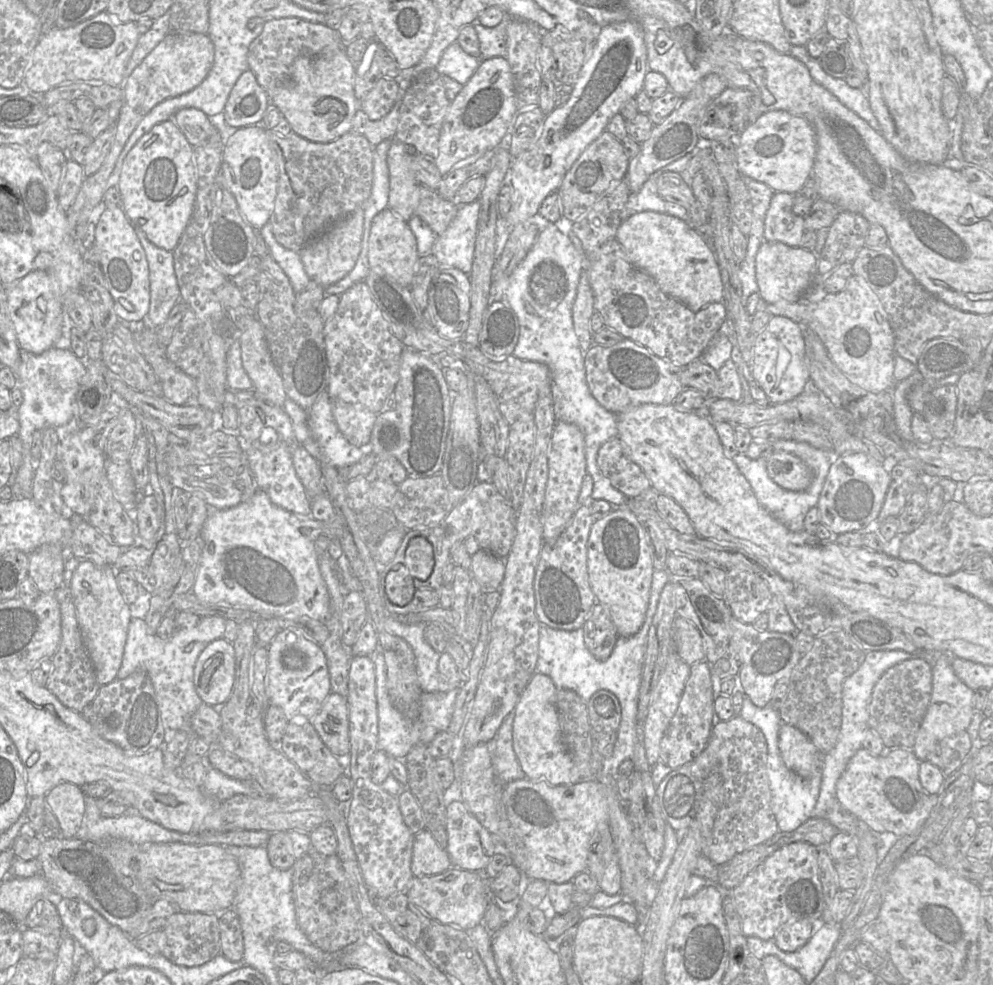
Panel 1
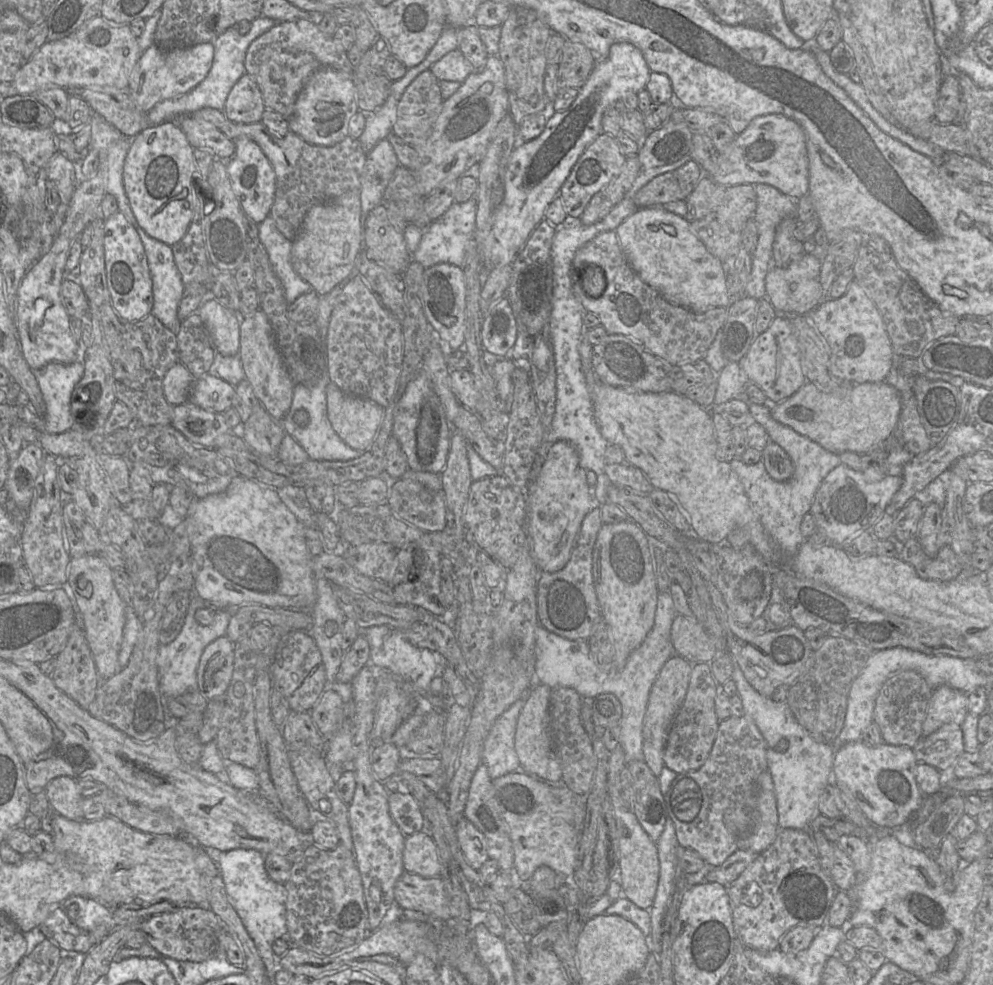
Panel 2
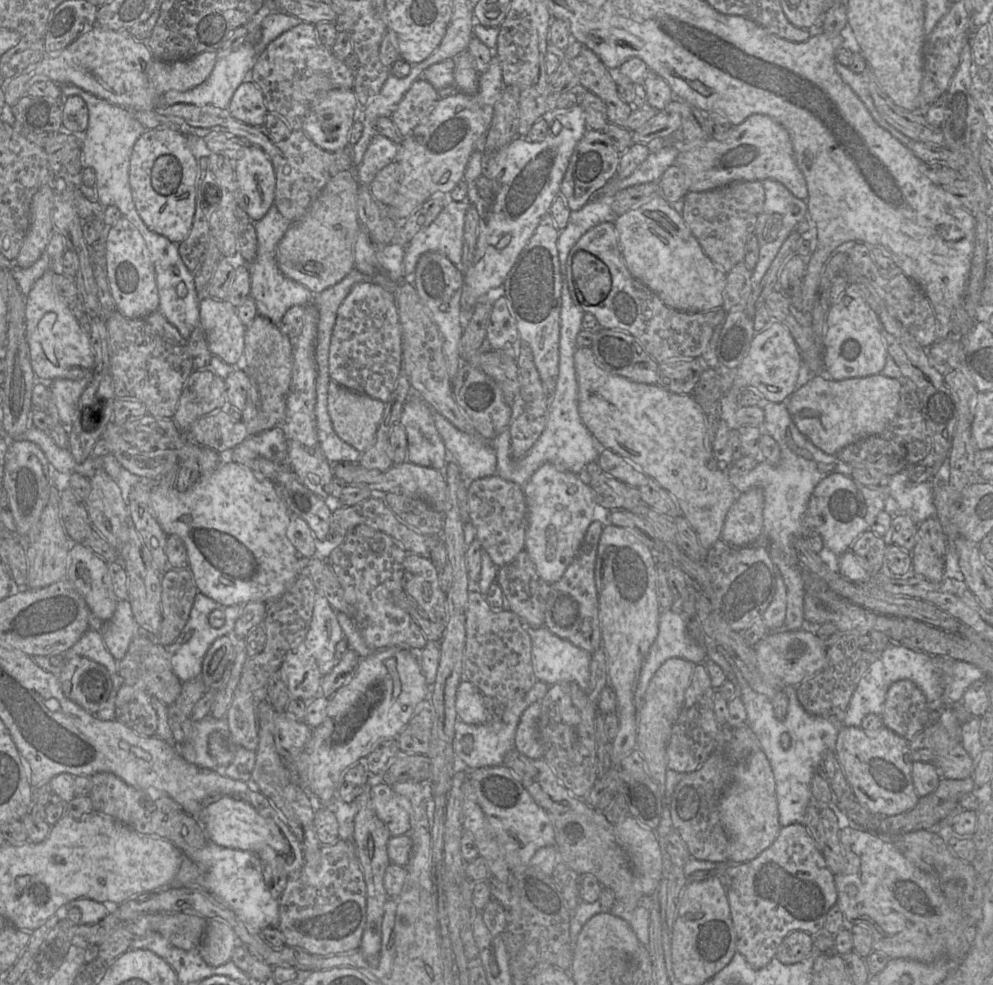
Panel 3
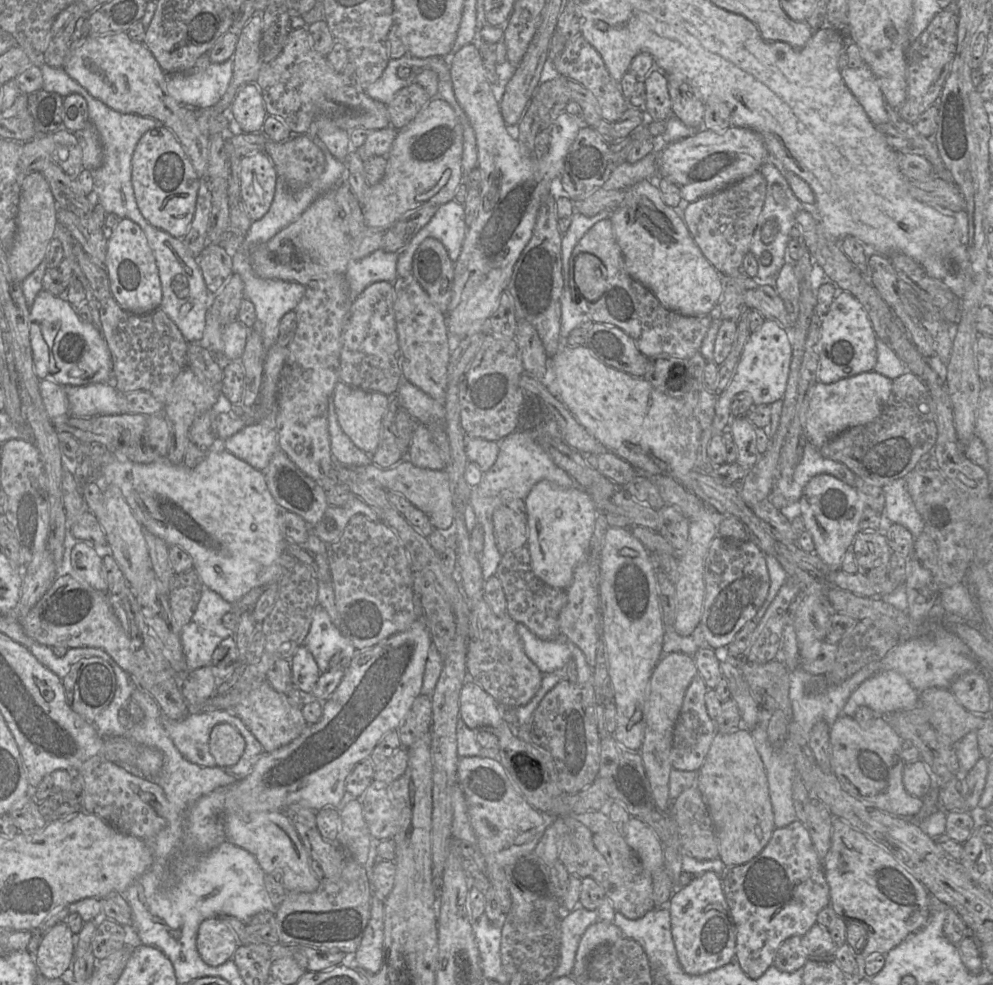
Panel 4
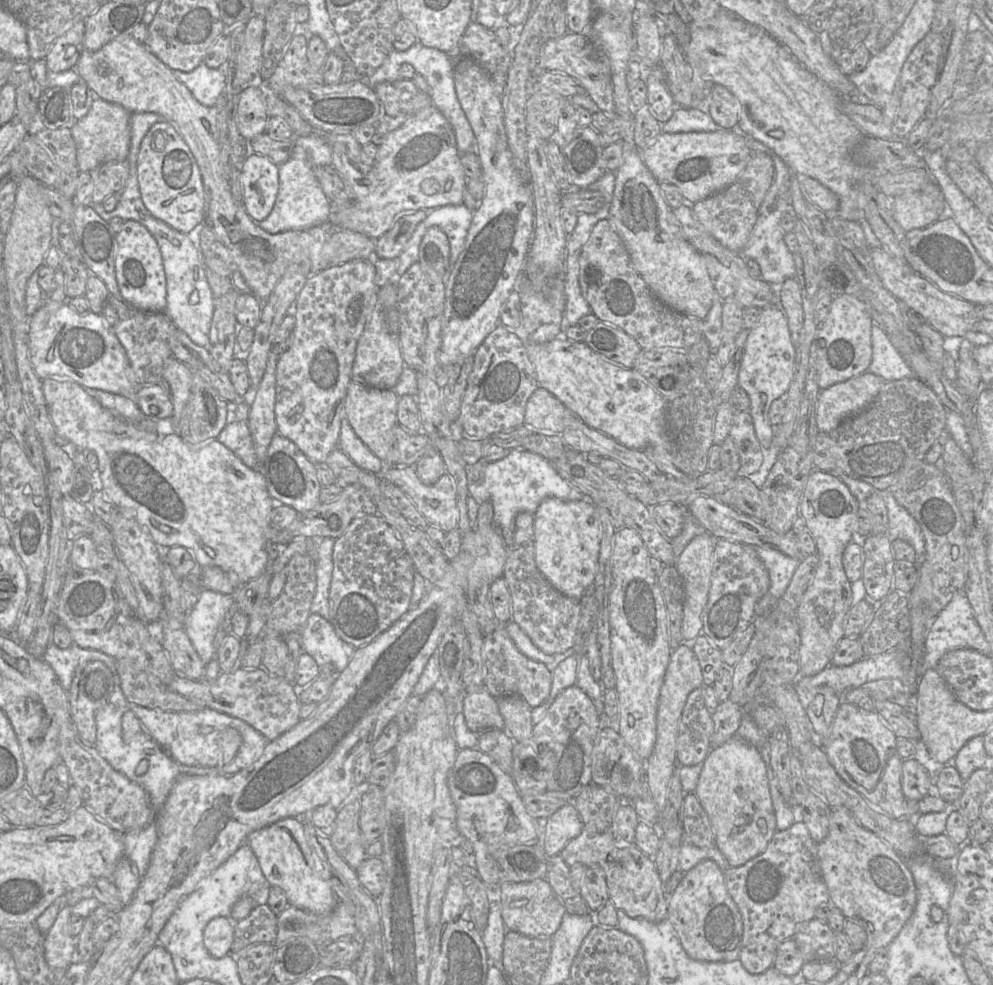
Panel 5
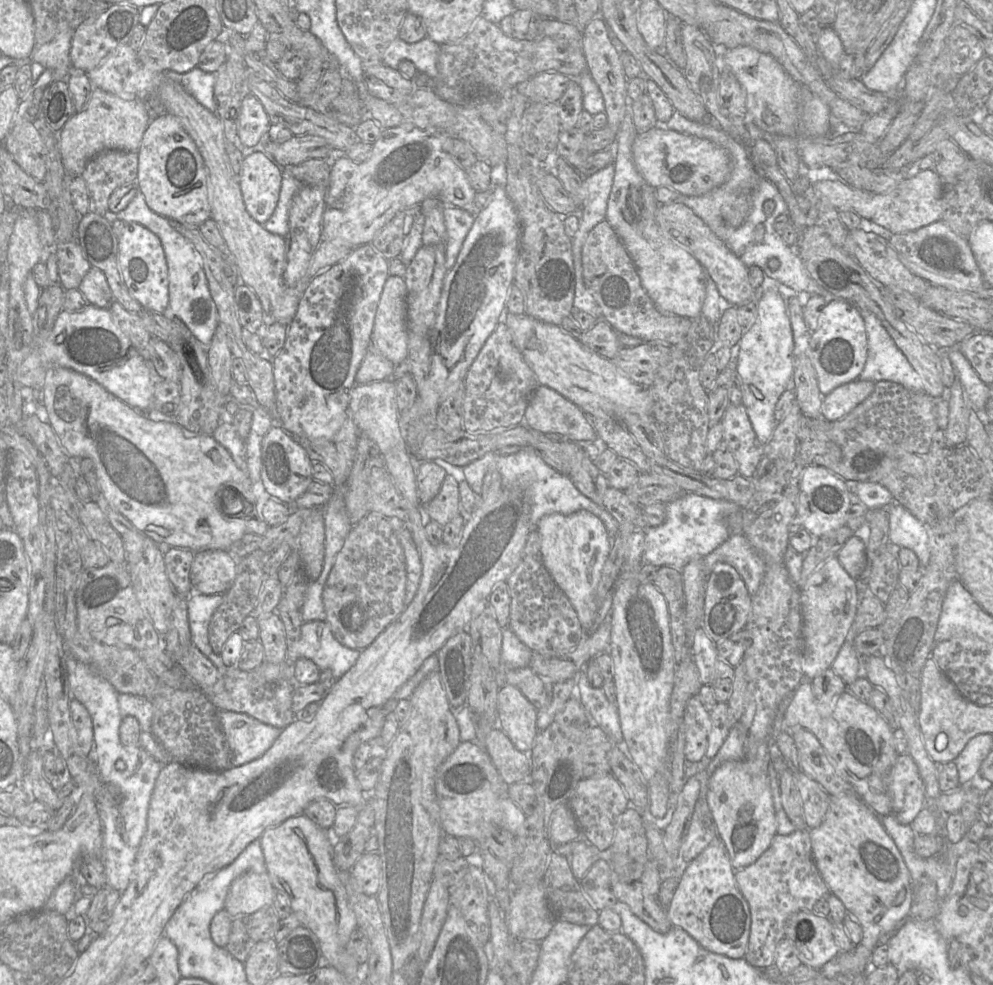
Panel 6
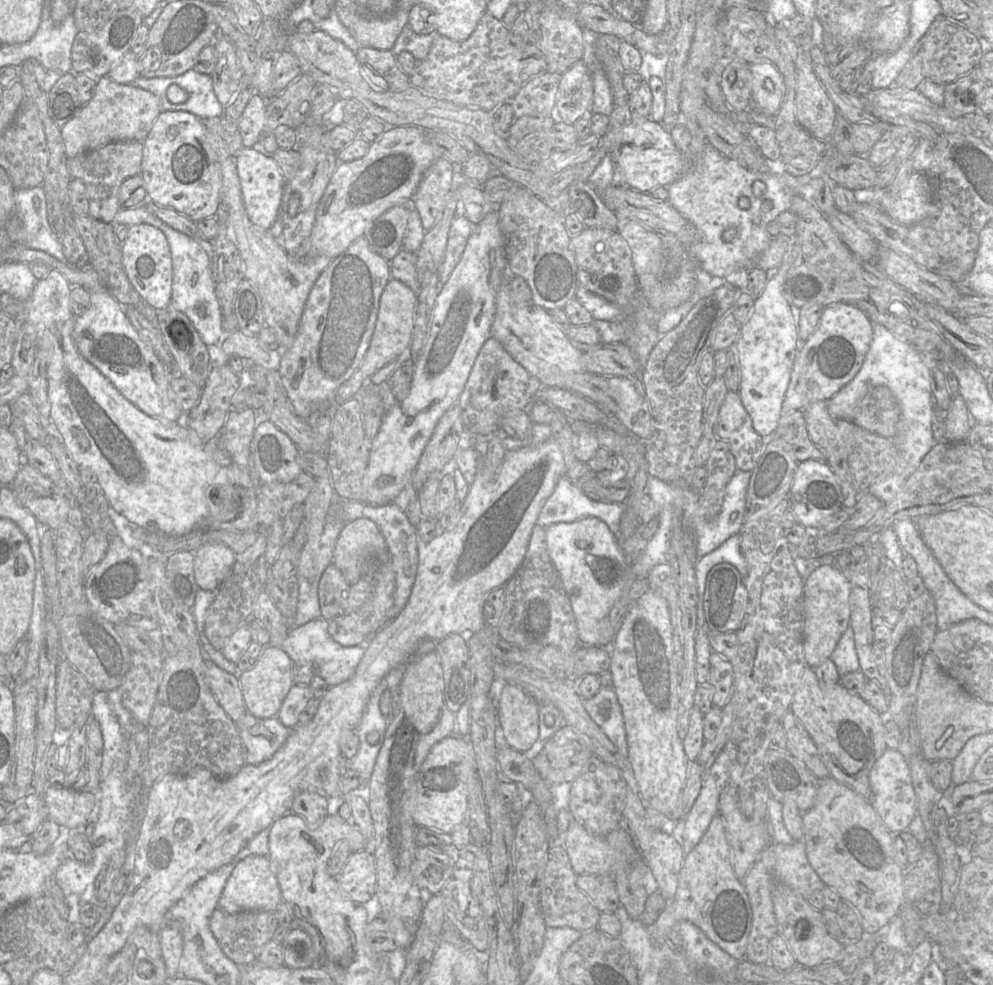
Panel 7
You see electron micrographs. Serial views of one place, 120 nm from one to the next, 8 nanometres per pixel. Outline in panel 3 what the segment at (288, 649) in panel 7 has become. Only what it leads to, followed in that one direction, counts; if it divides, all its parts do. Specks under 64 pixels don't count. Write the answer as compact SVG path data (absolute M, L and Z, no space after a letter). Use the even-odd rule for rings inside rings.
M317 592L312 621L304 643L316 659L323 676L336 665L336 645L344 638L336 613L326 597Z

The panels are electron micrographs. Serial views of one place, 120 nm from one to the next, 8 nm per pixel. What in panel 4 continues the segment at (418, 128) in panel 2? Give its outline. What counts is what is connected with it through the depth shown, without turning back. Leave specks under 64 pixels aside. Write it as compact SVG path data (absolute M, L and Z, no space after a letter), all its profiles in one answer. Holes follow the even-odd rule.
M412 83L400 89L392 101L386 105L390 125L397 131L406 127L430 101L425 89Z

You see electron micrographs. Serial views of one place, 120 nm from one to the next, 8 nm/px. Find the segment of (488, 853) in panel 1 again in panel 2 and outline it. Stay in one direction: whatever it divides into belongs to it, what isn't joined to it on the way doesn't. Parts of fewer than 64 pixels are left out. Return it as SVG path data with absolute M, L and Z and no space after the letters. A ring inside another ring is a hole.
M464 816L455 825L455 831L466 861L478 871L489 858L485 836Z

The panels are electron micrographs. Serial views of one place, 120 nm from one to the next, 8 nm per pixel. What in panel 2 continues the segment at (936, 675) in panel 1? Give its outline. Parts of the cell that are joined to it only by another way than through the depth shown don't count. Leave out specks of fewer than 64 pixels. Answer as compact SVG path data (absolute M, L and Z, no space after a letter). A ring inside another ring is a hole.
M948 685L932 690L926 718L922 726L922 737L928 736L948 723L962 725L968 710L968 695Z

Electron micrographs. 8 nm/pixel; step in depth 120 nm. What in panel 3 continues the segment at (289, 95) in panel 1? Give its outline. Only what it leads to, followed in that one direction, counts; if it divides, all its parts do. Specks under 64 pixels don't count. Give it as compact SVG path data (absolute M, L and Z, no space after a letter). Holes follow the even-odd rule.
M333 89L312 102L302 131L318 147L335 152L349 145L349 133L358 113L353 89Z

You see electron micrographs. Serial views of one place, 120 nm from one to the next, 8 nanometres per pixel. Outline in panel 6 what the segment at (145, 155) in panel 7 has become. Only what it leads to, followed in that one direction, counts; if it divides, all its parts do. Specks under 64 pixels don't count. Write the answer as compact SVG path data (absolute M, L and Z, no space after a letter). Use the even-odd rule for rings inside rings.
M164 113L151 120L137 153L136 184L153 212L173 223L193 227L211 219L207 169L197 146L178 118Z

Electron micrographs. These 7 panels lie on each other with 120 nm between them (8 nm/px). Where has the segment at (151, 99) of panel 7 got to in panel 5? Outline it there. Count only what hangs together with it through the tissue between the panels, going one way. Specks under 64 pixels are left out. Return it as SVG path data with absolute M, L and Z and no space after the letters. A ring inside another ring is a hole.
M95 98L88 113L71 128L80 172L89 172L103 163L127 159L131 140L131 113L123 106Z

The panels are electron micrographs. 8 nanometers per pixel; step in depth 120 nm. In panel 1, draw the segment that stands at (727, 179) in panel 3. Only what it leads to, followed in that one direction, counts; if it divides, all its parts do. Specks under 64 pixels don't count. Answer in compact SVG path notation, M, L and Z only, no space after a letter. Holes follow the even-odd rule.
M783 110L763 114L736 139L738 169L743 176L766 184L774 192L793 195L812 177L816 151L816 133L812 125Z

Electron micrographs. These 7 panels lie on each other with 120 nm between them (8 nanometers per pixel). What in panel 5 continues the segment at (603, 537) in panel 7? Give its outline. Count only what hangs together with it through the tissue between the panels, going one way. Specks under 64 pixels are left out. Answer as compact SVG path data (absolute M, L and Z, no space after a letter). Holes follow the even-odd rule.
M546 497L533 514L535 563L541 574L561 594L580 601L598 571L601 529L588 499L575 501Z

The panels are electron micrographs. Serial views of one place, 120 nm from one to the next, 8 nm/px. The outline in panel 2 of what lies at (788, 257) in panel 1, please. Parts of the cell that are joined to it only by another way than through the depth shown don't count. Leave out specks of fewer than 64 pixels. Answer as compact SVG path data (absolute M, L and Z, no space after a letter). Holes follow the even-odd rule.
M804 253L794 259L787 267L771 266L765 278L766 298L778 314L801 315L814 310L824 299L820 283L821 261L811 253Z

